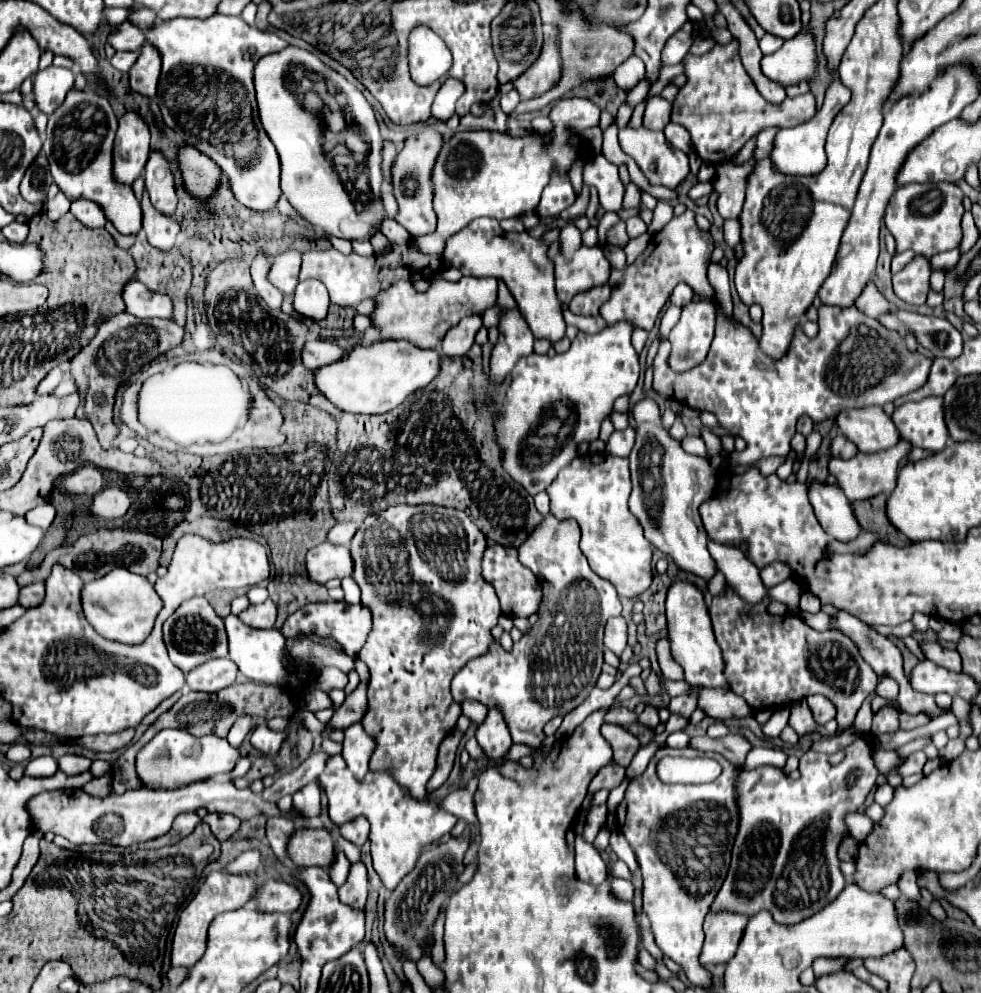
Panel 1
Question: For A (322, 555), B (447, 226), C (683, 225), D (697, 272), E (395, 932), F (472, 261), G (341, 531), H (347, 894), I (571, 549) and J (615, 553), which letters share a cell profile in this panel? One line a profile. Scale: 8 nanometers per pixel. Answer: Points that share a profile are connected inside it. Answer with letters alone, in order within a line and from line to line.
A
B
C D
E
F
G
H
I
J

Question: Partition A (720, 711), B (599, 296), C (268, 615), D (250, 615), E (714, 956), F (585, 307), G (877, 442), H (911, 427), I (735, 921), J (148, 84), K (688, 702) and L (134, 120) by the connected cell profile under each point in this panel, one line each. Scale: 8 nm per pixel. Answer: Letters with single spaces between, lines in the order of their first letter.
A
B F
C D
E I
G
H
J
K
L

